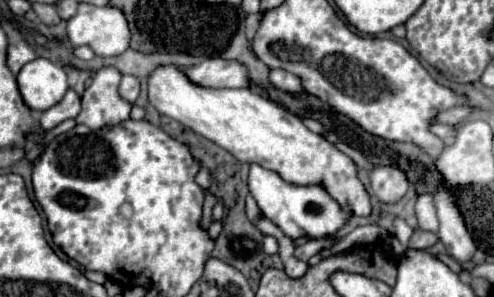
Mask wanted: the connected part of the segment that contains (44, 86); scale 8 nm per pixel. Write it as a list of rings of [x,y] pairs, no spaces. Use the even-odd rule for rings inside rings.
[[[37,57],[21,69],[17,75],[17,85],[23,101],[33,111],[45,111],[57,105],[69,89],[65,69],[43,57]]]

